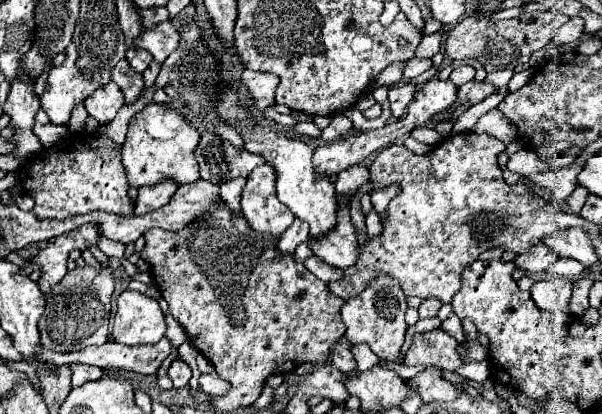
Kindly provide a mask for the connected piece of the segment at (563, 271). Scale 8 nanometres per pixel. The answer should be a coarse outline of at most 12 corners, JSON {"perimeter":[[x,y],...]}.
{"perimeter":[[558,257],[548,279],[568,277],[573,285],[582,275],[580,261]]}

